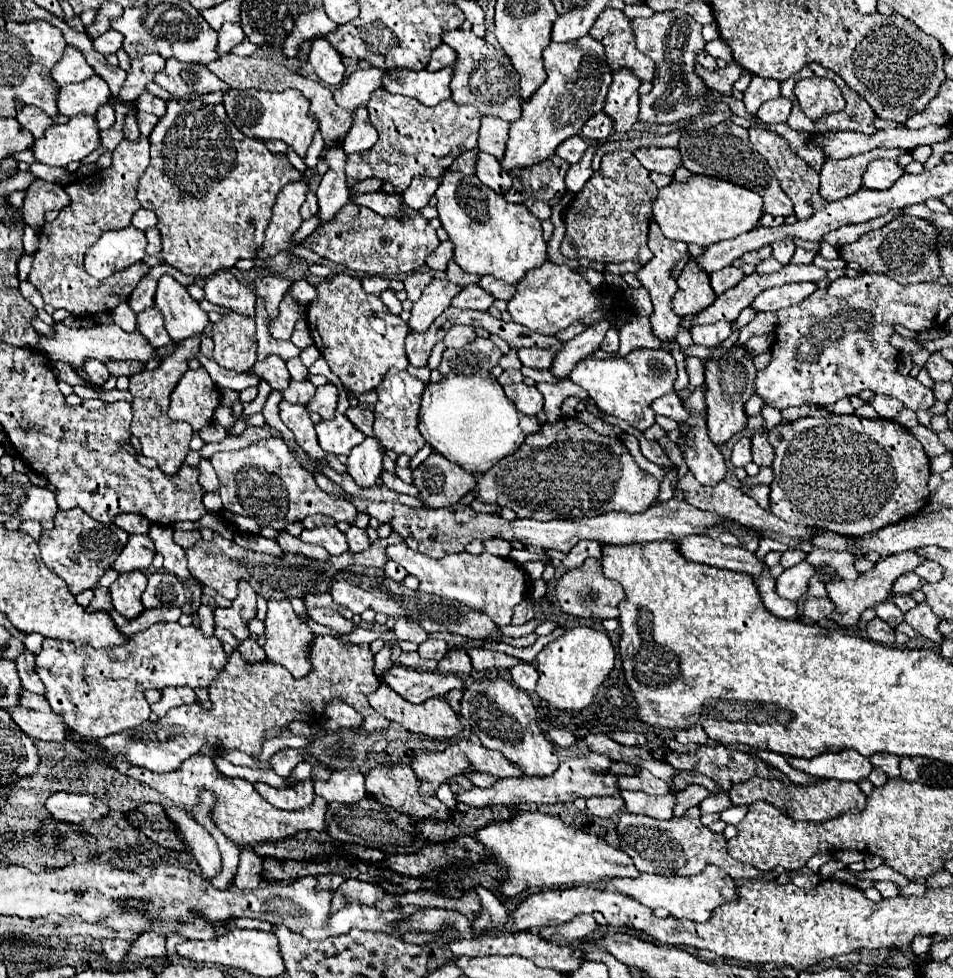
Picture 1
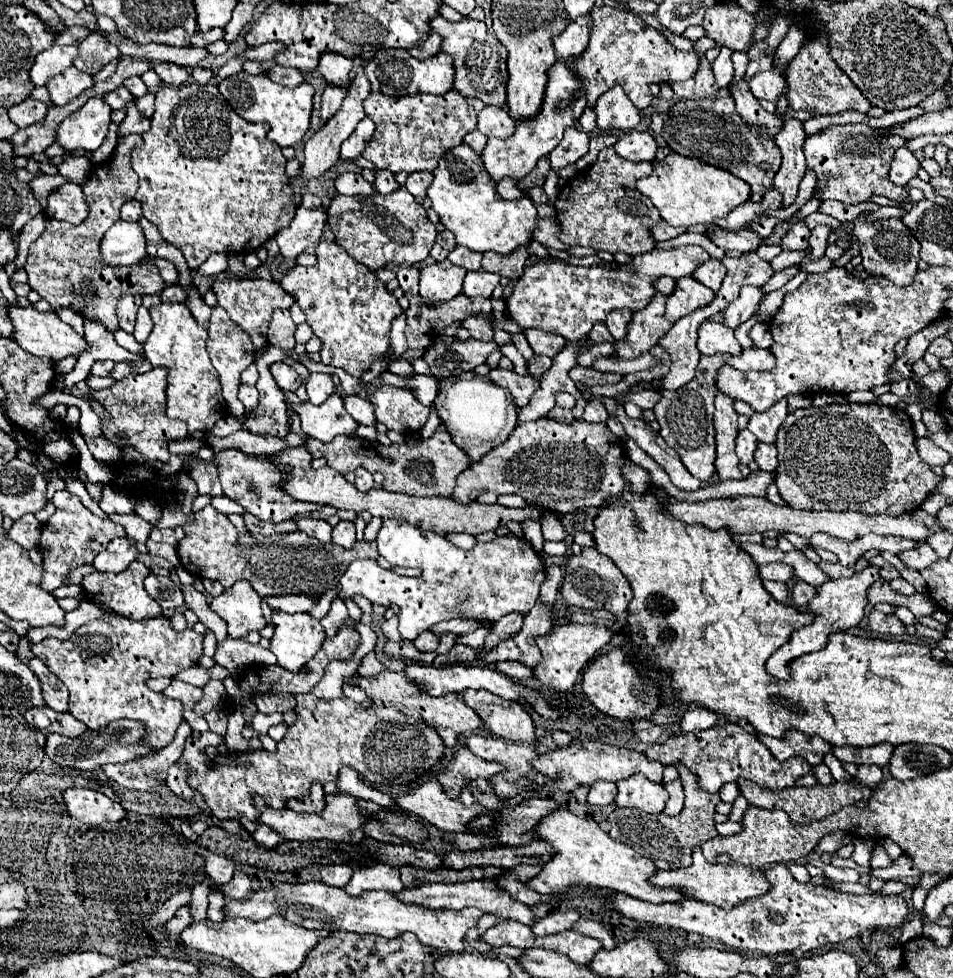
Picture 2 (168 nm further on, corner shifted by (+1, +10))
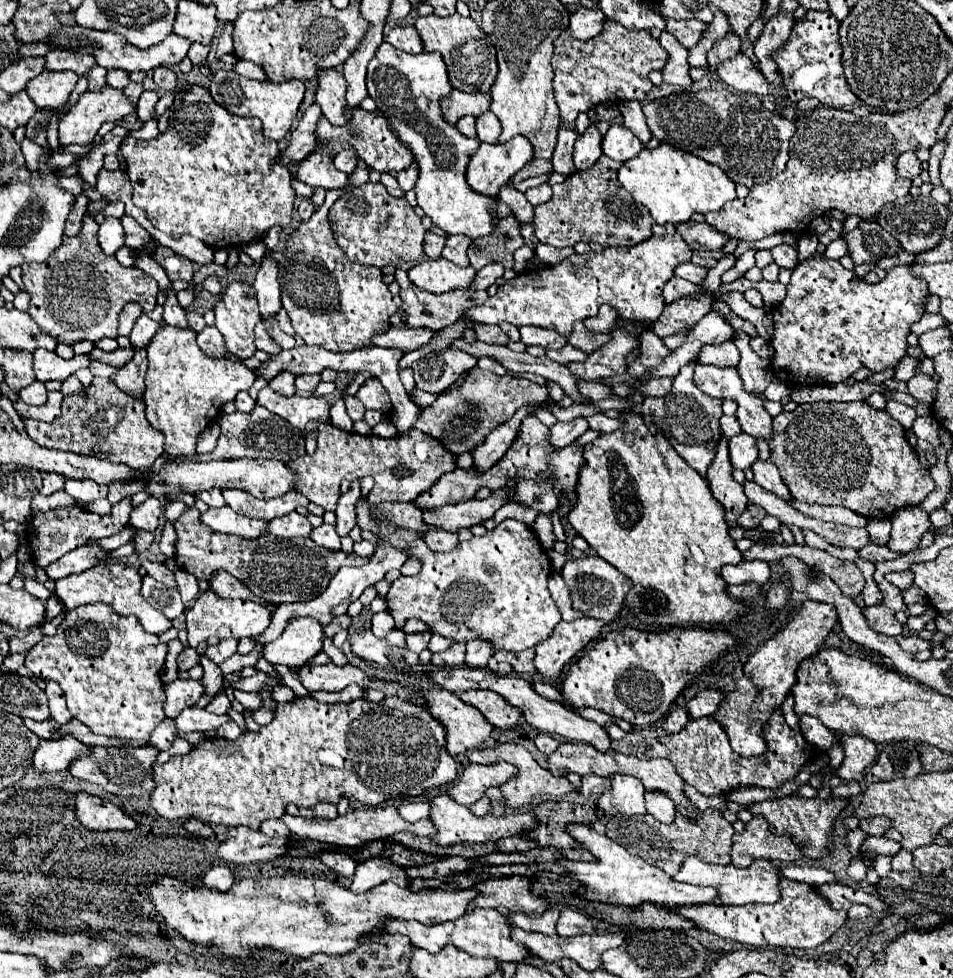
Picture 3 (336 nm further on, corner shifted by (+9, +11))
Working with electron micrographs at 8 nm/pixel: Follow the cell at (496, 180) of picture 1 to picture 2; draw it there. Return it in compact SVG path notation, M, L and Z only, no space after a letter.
M509 176L501 178L501 182L497 182L495 188L497 188L499 196L501 198L507 198L507 200L515 200L515 198L523 196L523 192L517 188L517 182L515 180L509 180Z

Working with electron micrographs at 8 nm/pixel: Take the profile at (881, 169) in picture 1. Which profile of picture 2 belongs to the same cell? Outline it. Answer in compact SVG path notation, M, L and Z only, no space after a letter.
M899 148L893 156L893 164L889 168L889 180L897 186L905 186L913 176L917 176L919 162L907 148Z

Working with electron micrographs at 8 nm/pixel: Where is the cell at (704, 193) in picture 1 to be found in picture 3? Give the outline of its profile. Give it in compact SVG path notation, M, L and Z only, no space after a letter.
M661 143L655 149L643 149L637 157L625 161L617 177L633 199L645 205L651 211L651 217L661 225L685 223L693 213L719 211L727 201L737 197L735 183L717 165L679 151L667 143Z

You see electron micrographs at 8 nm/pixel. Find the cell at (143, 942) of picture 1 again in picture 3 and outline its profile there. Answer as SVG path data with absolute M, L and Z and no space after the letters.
M269 819L261 825L261 833L269 835L269 837L289 837L289 829L285 827L285 823L281 819Z

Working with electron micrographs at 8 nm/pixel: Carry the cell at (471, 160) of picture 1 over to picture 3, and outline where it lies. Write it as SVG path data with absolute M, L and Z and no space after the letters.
M471 115L461 117L461 119L457 121L457 129L459 129L463 135L467 135L467 137L475 137L475 117L471 117Z

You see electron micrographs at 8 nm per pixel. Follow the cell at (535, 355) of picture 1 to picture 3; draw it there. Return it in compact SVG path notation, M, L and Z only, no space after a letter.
M519 327L519 333L525 345L539 345L543 349L561 349L567 345L563 335L557 335L557 331L543 327Z

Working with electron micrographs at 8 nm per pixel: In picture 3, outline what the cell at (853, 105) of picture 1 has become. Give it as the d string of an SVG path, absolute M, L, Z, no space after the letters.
M807 11L803 19L797 19L787 43L773 53L773 61L783 77L789 99L795 103L803 97L815 97L825 107L843 109L857 101L843 75L839 21L829 11Z

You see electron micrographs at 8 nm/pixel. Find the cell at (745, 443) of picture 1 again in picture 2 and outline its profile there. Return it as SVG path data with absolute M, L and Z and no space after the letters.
M739 430L739 436L737 436L737 442L735 442L735 452L737 452L737 458L743 462L743 464L749 464L753 460L753 452L757 448L757 438L747 430Z

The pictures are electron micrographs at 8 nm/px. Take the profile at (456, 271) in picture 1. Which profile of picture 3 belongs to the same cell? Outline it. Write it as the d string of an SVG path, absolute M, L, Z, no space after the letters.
M453 235L453 237L447 237L447 245L443 249L443 257L461 265L461 267L467 267L469 265L469 259L467 259L467 247L471 245L469 237L467 235Z

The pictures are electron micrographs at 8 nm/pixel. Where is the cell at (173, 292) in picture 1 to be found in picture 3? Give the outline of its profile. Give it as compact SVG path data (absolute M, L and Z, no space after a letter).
M165 325L147 345L149 369L145 377L147 421L165 437L165 453L193 455L197 439L205 427L219 419L221 407L233 401L239 391L249 391L255 375L251 369L231 359L209 359L197 345L193 329Z

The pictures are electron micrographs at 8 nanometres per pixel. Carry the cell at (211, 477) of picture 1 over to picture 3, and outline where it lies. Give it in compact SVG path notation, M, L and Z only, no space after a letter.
M211 489L211 491L203 491L203 493L197 493L195 497L199 497L203 503L207 503L209 507L221 507L225 505L225 499L221 495L219 489Z

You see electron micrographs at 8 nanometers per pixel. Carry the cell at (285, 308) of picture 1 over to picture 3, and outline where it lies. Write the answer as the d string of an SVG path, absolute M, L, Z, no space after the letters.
M259 323L257 327L255 327L255 347L259 349L259 351L265 351L265 353L269 353L269 355L277 355L279 351L281 351L281 347L269 337L269 333L265 331L265 325L263 323Z

